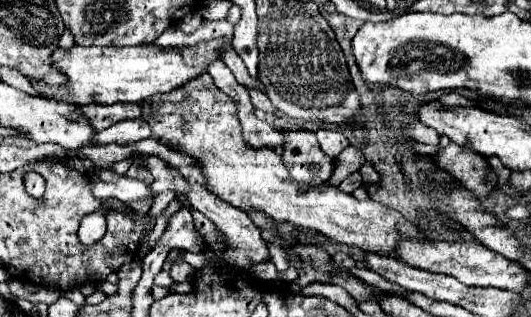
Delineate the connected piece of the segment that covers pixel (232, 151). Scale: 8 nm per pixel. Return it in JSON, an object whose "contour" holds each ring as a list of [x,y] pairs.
{"contour":[[[201,74],[195,76],[193,80],[189,80],[185,86],[177,88],[175,94],[156,94],[141,102],[141,118],[149,124],[151,132],[155,134],[155,138],[163,144],[167,144],[169,148],[191,156],[205,178],[205,186],[209,190],[213,190],[215,196],[219,196],[221,200],[229,202],[231,206],[243,210],[243,212],[261,212],[265,216],[269,216],[273,222],[289,222],[295,228],[307,228],[307,230],[315,230],[331,240],[337,242],[345,242],[351,246],[359,246],[365,252],[377,252],[383,256],[391,256],[395,250],[395,242],[397,238],[421,238],[423,234],[411,224],[407,222],[399,212],[367,198],[365,202],[355,200],[351,194],[341,192],[335,186],[307,186],[307,184],[299,184],[295,182],[287,168],[281,162],[281,156],[273,150],[273,148],[251,148],[249,144],[243,142],[241,138],[241,126],[239,120],[235,116],[237,106],[213,84],[213,78],[209,74]]]}

